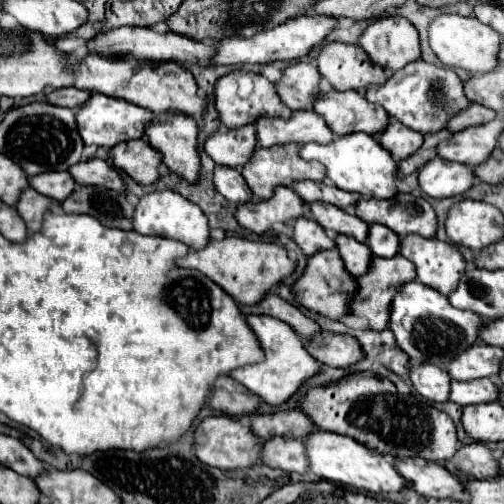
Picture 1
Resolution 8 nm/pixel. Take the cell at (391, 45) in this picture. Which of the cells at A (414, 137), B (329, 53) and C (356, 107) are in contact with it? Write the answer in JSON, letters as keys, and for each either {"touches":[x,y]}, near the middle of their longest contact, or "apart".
{"A":"apart","B":{"touches":[370,58]},"C":"apart"}

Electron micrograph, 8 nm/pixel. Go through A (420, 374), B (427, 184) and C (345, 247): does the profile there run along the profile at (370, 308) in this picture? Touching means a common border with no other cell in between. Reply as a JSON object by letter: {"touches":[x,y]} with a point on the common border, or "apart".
{"A":"apart","B":"apart","C":{"touches":[365,269]}}

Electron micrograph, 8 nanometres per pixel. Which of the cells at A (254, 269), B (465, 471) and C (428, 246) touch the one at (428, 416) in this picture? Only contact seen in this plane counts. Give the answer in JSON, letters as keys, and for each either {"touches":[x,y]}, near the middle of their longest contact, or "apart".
{"A":"apart","B":{"touches":[451,455]},"C":"apart"}

